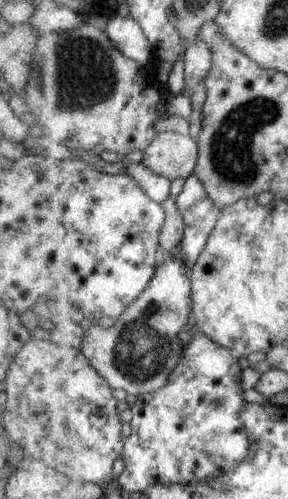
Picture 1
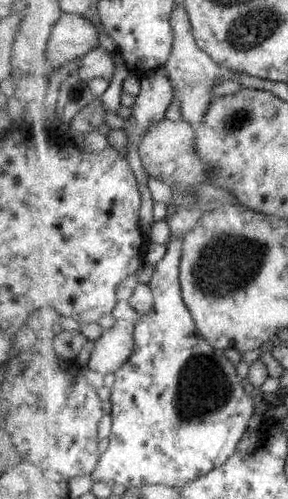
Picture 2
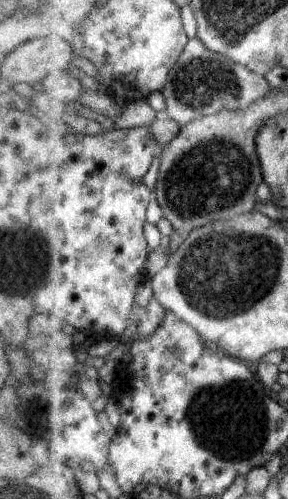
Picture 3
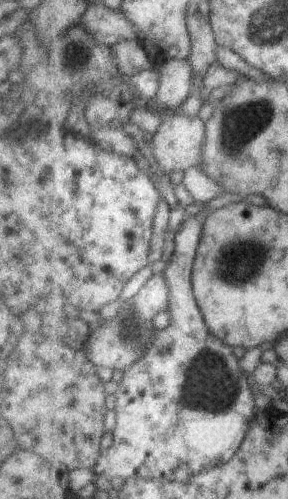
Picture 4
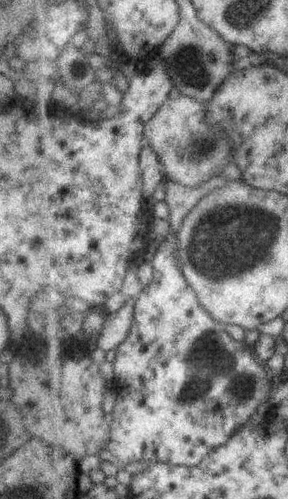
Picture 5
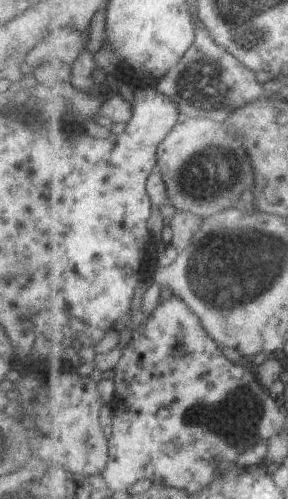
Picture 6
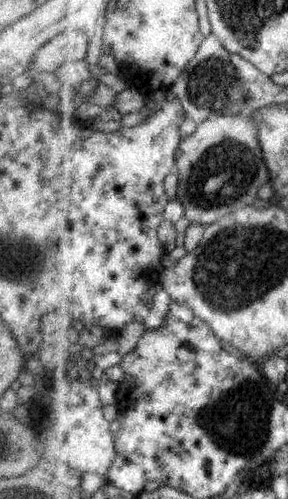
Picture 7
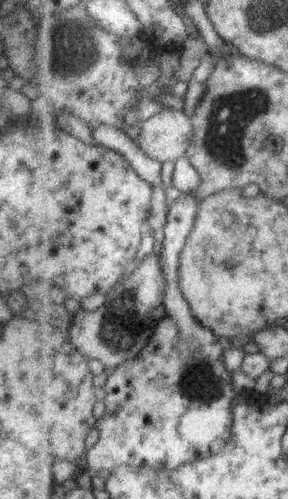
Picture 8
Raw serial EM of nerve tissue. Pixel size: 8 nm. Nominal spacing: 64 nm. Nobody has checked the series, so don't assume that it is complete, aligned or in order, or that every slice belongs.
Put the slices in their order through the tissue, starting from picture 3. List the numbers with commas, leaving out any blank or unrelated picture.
3, 7, 6, 5, 2, 4, 8, 1

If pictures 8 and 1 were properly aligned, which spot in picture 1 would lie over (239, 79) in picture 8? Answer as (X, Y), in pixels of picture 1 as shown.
(246, 94)

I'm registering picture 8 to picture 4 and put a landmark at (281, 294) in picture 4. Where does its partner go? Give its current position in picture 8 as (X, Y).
(271, 287)

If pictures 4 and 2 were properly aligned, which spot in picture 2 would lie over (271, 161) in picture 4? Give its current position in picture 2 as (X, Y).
(257, 162)

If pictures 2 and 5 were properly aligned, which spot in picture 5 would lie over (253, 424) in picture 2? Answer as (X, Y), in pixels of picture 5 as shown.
(258, 399)

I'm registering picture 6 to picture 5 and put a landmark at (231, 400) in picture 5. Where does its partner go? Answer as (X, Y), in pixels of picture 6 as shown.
(231, 423)

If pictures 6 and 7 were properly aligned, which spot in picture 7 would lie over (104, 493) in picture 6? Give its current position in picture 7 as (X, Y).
(109, 492)

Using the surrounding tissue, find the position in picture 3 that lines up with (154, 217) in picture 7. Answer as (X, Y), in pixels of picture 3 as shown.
(139, 217)

